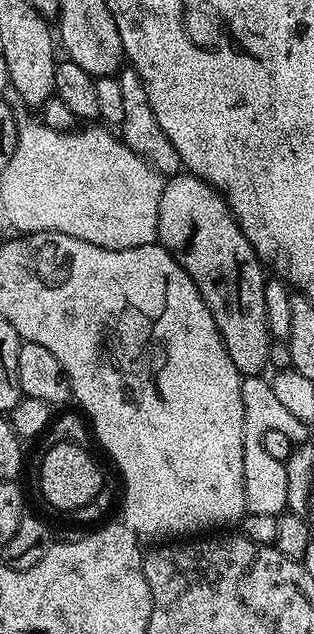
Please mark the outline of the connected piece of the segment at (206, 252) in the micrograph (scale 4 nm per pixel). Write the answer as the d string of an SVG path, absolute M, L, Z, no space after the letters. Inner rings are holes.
M180 173L170 176L164 182L161 193L158 242L177 260L181 269L189 273L193 285L197 285L197 293L201 293L239 374L244 377L260 374L264 370L262 367L268 366L267 358L273 342L265 317L265 267L260 263L253 245L249 245L245 233L241 233L230 205L215 188L197 175Z

